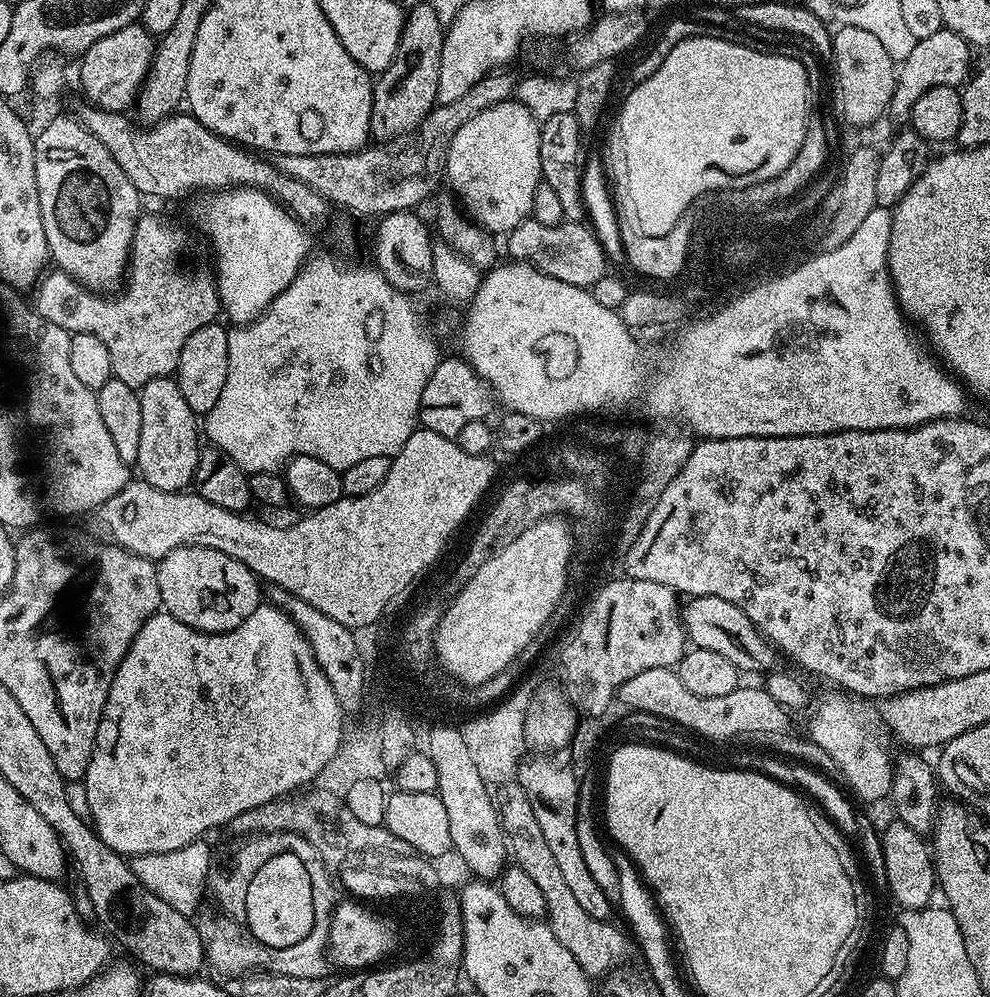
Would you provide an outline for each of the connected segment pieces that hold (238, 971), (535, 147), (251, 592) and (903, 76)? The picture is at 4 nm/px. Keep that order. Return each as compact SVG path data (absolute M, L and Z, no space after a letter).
M217 914L217 916L208 916L205 920L197 919L195 921L198 934L202 938L204 947L204 959L207 967L213 968L216 972L221 972L221 977L231 978L234 976L246 976L250 972L274 972L277 976L289 976L290 978L314 978L315 980L324 980L327 977L328 968L330 969L330 956L328 943L325 940L309 940L308 937L302 938L302 942L294 942L294 946L285 948L271 948L258 938L254 938L252 933L239 919Z
M509 98L474 114L474 118L470 118L470 122L466 122L466 126L454 134L454 142L450 142L446 184L453 188L451 191L458 197L463 211L488 232L507 234L531 217L534 190L542 182L540 125L541 121L536 120L534 114L520 107L515 99Z
M202 546L179 548L159 561L156 573L163 611L199 632L234 630L262 603L262 584L256 573L230 558L230 554L222 554L222 550Z
M946 27L940 28L928 38L916 41L914 50L910 50L909 56L899 61L894 94L888 103L887 115L889 117L892 115L896 120L907 121L911 117L914 102L926 90L937 88L943 84L963 85L969 79L974 68L972 55L974 55L972 45L966 43L961 36L954 34Z

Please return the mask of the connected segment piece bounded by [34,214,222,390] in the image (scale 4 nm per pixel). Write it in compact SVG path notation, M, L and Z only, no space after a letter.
M144 214L134 230L128 271L119 291L105 298L101 293L82 286L66 272L48 270L35 285L34 307L42 318L54 322L54 326L62 326L62 330L70 334L94 334L94 338L99 338L110 353L113 377L139 390L146 386L146 382L154 382L154 378L172 376L178 366L182 346L186 346L186 338L190 338L194 330L202 330L202 326L213 323L221 315L220 290L214 279L213 265L209 257L205 256L200 253L195 238L186 229L171 224L164 216Z

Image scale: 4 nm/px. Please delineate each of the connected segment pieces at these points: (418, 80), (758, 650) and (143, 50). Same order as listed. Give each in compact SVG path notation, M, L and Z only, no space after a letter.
M420 2L407 9L398 50L386 71L375 77L372 85L372 127L370 136L376 142L395 142L415 133L426 114L437 103L438 70L442 62L442 46L446 26L434 14L434 6Z
M693 596L687 603L682 608L682 619L691 647L715 650L717 654L722 654L722 658L734 662L734 666L744 674L767 674L777 667L777 649L756 629L754 622L746 618L744 611L734 606L734 602L726 602L726 598L717 596Z
M139 22L122 26L122 30L106 34L106 38L98 38L98 42L86 49L78 60L80 84L88 95L87 103L107 112L127 113L135 105L146 74L152 69L154 53L156 40Z

